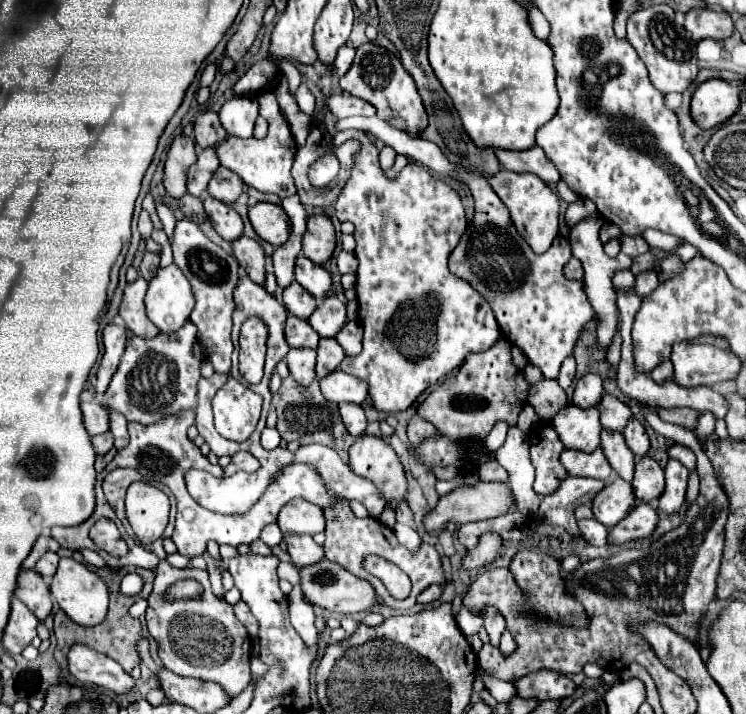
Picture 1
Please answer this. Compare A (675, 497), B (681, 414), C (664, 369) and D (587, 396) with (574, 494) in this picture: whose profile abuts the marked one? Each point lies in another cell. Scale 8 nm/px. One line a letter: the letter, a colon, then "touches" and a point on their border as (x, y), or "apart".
A: apart
B: apart
C: apart
D: apart

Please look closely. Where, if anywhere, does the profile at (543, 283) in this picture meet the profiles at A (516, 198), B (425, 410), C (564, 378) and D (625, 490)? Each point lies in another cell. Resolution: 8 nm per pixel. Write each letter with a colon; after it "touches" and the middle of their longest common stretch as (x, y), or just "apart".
A: touches (512, 222)
B: touches (507, 340)
C: touches (561, 363)
D: apart

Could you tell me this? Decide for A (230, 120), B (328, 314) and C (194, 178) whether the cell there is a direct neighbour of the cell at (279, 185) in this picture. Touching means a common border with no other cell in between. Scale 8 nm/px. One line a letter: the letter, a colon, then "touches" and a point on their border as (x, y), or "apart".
A: touches (240, 137)
B: apart
C: touches (217, 156)

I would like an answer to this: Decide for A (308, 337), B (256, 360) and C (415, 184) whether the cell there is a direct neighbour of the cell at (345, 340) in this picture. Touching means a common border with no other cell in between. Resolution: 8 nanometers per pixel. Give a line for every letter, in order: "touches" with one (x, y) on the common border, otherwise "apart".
A: apart
B: apart
C: touches (361, 341)

